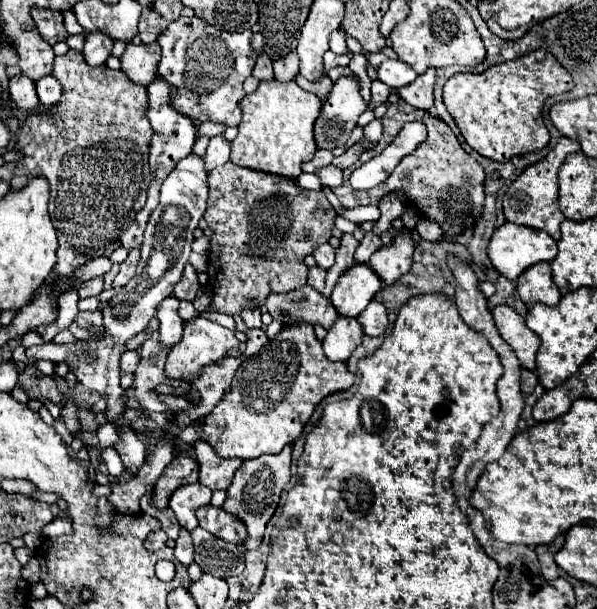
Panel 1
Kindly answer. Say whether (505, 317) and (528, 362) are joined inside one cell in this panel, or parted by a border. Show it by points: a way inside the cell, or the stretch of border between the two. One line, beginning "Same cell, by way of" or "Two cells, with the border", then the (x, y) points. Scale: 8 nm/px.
Same cell, by way of (529, 352)

